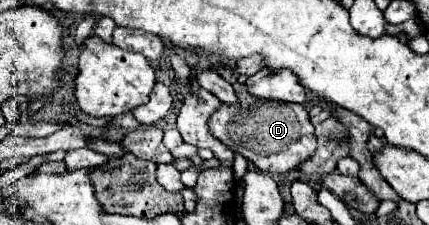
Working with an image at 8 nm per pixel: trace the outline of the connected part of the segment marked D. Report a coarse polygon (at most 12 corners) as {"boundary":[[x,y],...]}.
{"boundary":[[235,84],[211,134],[267,174],[295,170],[317,140],[301,104]]}

